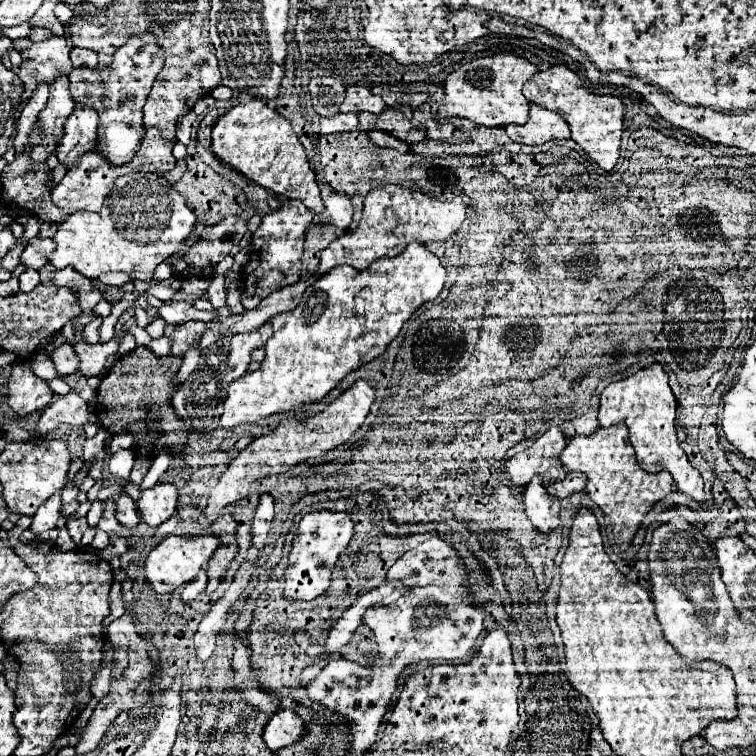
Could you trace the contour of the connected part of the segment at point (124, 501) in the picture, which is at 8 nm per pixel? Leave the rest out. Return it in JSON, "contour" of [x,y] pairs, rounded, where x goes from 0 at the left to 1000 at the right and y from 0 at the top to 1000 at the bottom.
{"contour":[[[157,653],[152,656],[155,661],[155,690],[160,696],[168,696],[168,698],[179,698],[184,693],[184,680],[181,680],[181,672],[179,672],[179,664],[168,656],[168,653]]]}

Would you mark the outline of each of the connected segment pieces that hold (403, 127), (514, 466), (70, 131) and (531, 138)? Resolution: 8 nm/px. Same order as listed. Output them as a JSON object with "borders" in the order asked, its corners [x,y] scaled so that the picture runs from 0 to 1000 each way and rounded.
{"borders":[[[[525,140],[525,143],[509,143],[504,151],[491,151],[491,148],[478,148],[475,151],[475,169],[483,175],[491,172],[504,172],[512,175],[538,190],[552,190],[562,185],[562,172],[549,172],[544,167],[544,153],[546,146],[541,140]]],[[[729,563],[705,585],[702,593],[668,608],[671,635],[684,646],[694,646],[694,640],[700,640],[708,627],[713,627],[724,643],[745,635],[750,624],[739,614],[739,601],[747,590],[750,579],[745,577],[745,571],[737,563]]],[[[102,140],[86,164],[86,180],[75,193],[78,214],[91,225],[102,217],[104,206],[120,201],[128,185],[128,148],[120,143]]],[[[702,138],[697,164],[692,164],[692,167],[673,164],[668,169],[668,175],[679,188],[689,188],[689,190],[721,190],[726,185],[753,183],[750,161],[737,148],[721,146],[708,138]]]]}

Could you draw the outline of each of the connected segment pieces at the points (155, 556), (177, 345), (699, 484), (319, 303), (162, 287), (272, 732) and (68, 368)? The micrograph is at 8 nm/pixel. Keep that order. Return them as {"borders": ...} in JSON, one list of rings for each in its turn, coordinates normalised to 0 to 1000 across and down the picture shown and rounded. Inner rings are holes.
{"borders":[[[[224,709],[218,712],[208,725],[202,725],[192,741],[192,765],[200,770],[202,780],[210,786],[231,783],[237,775],[258,767],[261,757],[266,751],[274,751],[276,738],[282,730],[290,725],[290,712],[287,709],[266,709],[266,712],[237,712],[237,709]]],[[[242,426],[231,434],[231,447],[226,455],[226,471],[242,474],[250,458],[263,460],[263,450],[271,439],[271,426]]],[[[864,481],[853,489],[845,489],[843,495],[824,500],[819,505],[806,508],[795,519],[795,537],[792,537],[792,561],[798,566],[806,566],[811,561],[824,558],[832,569],[832,582],[840,593],[843,611],[845,616],[858,624],[869,627],[874,622],[882,622],[898,651],[914,656],[922,667],[930,672],[933,667],[933,651],[930,651],[930,635],[925,624],[911,614],[906,598],[901,595],[896,585],[896,571],[893,571],[893,524],[882,508],[882,495],[872,481]]],[[[544,320],[530,336],[520,341],[496,344],[485,357],[470,357],[464,352],[440,354],[401,386],[398,402],[390,410],[366,415],[361,423],[356,423],[364,442],[351,455],[353,471],[340,492],[324,495],[321,500],[303,508],[292,566],[343,561],[361,548],[396,545],[406,540],[403,534],[425,532],[435,516],[440,516],[464,489],[472,489],[475,484],[501,474],[517,450],[525,447],[528,437],[544,421],[544,415],[583,389],[589,370],[591,360],[581,341],[552,320]]],[[[226,365],[226,368],[221,368],[221,370],[210,373],[210,376],[202,376],[202,378],[194,384],[194,389],[205,392],[205,394],[210,394],[210,397],[224,397],[224,394],[237,384],[237,376],[239,376],[239,368],[237,368],[237,365]]],[[[369,939],[356,952],[348,968],[348,979],[358,992],[372,992],[396,981],[398,974],[406,968],[403,960],[406,958],[388,939]]],[[[81,455],[78,460],[73,460],[67,466],[67,476],[70,476],[78,495],[97,495],[102,489],[102,484],[104,484],[102,468],[99,468],[94,455]]]]}

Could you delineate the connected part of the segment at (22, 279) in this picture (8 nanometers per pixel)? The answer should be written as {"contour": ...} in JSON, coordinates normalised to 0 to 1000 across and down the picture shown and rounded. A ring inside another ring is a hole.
{"contour":[[[33,357],[25,365],[25,376],[28,376],[28,386],[41,386],[41,381],[46,381],[52,376],[52,360],[49,357]]]}

